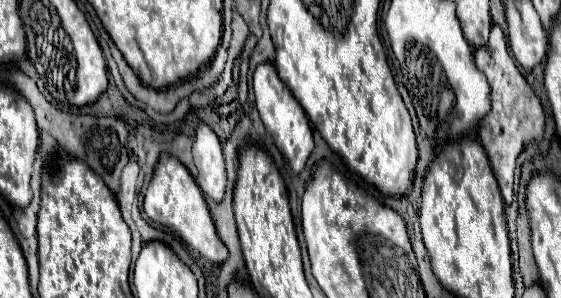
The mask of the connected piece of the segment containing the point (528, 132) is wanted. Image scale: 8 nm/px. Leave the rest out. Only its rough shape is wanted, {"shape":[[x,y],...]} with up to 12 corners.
{"shape":[[492,26],[474,62],[492,88],[480,122],[504,202],[516,160],[544,136],[544,110]]}

